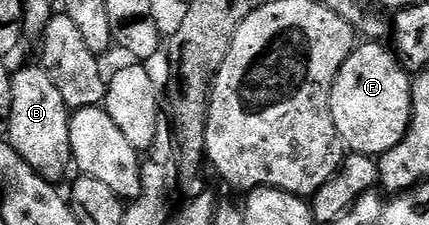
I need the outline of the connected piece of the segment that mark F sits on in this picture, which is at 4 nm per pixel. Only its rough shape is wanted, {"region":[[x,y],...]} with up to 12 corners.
{"region":[[388,45],[354,48],[331,88],[352,153],[395,148],[413,78]]}

